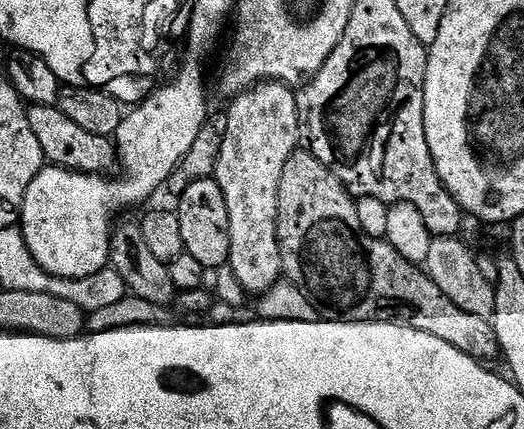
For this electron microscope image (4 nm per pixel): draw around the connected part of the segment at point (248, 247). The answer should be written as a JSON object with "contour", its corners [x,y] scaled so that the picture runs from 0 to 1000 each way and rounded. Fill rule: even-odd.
{"contour":[[[500,189],[460,214],[433,252],[433,319],[418,357],[410,415],[426,441],[426,469],[433,469],[433,515],[441,543],[437,625],[448,636],[462,681],[496,692],[538,657],[536,583],[532,580],[532,422],[540,389],[571,350],[571,273],[567,224],[557,200],[527,189]]]}

